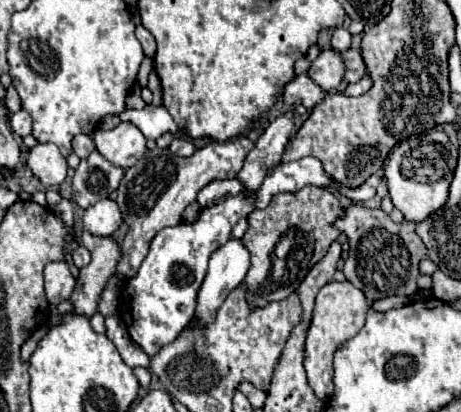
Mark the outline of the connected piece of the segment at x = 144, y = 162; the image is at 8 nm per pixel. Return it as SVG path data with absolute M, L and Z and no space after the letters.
M240 136L238 140L230 142L210 142L202 150L194 152L188 158L178 158L170 154L168 150L148 150L144 158L138 160L138 166L132 166L126 170L118 190L116 190L116 202L122 210L124 222L128 224L128 232L122 240L122 260L118 264L116 276L122 284L126 284L130 278L136 276L138 268L142 266L152 238L166 226L176 226L182 222L182 212L188 204L192 204L198 196L198 192L214 182L214 180L226 180L234 178L238 170L244 164L246 154L254 148L254 142L246 136Z

